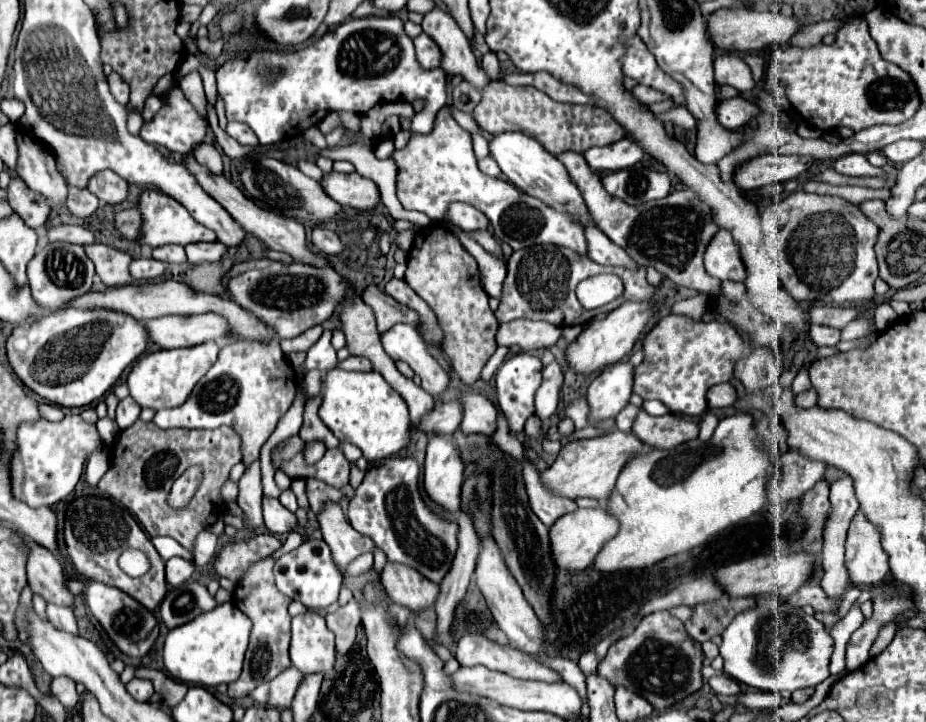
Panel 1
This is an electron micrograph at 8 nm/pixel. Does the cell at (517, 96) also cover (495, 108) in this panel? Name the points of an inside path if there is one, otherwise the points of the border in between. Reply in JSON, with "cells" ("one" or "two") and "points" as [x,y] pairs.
{"cells":"one","points":[[503,100]]}

